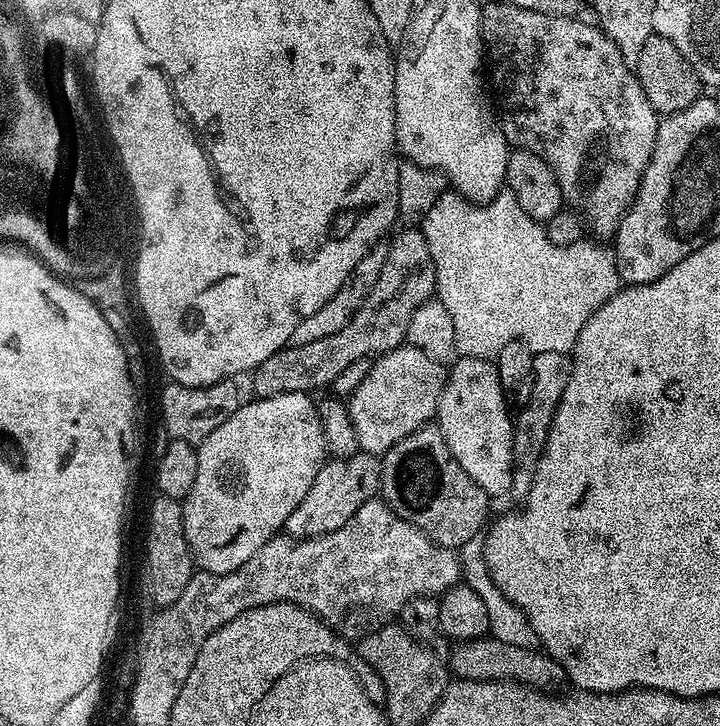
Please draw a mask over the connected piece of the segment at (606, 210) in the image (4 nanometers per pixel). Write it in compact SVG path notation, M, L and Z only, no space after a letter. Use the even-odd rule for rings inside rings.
M506 2L500 4L484 4L480 10L480 37L484 40L486 60L492 68L492 80L500 91L500 108L498 104L498 119L504 129L504 136L513 149L530 150L530 154L538 154L550 170L554 170L554 178L558 178L558 186L562 190L565 205L580 217L583 227L593 232L593 237L608 242L615 237L622 218L636 201L636 191L644 178L650 158L654 154L654 142L660 129L661 117L650 106L642 86L638 82L635 71L627 68L626 62L618 46L595 23L587 24L584 20L576 20L572 16L551 16L545 12L522 10L522 6L510 6Z

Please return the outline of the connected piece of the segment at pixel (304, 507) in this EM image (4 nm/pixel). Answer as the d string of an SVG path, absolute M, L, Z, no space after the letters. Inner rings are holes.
M357 451L354 456L329 459L320 469L306 490L306 498L294 506L290 518L286 518L283 531L293 540L309 540L322 534L330 534L350 518L366 501L373 499L380 492L381 461L371 452Z

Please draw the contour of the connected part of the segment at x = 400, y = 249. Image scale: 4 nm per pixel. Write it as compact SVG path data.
M423 231L398 232L391 237L392 244L387 245L386 262L382 266L382 274L378 274L378 282L374 282L370 294L362 301L352 320L346 322L338 334L330 334L330 338L318 338L318 342L306 342L306 346L297 349L291 346L281 348L266 358L266 362L254 369L257 397L291 392L312 394L315 388L327 389L332 380L350 366L350 362L383 356L405 343L414 310L433 299L436 267Z

